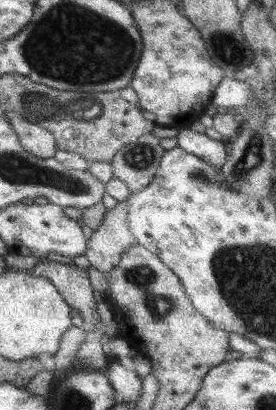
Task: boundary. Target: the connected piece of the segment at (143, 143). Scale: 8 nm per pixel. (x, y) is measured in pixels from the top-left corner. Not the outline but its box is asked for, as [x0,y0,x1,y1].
[110,133,165,193]

